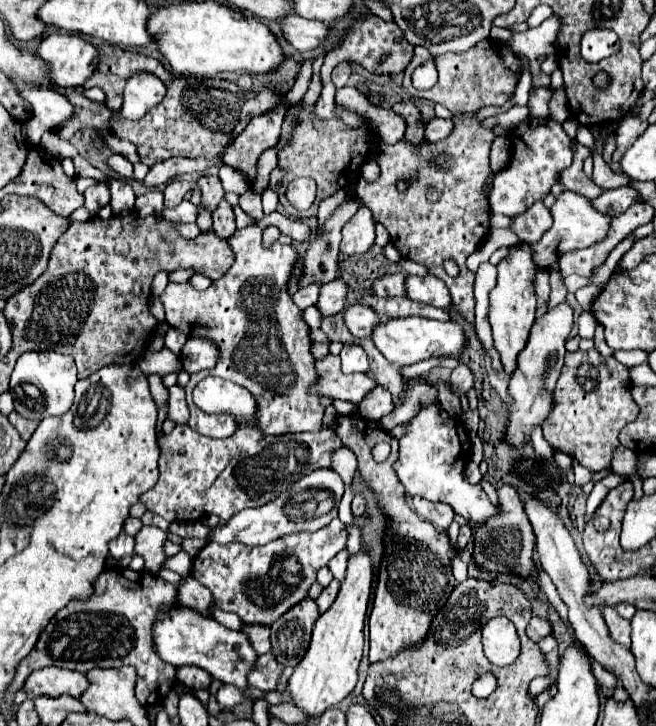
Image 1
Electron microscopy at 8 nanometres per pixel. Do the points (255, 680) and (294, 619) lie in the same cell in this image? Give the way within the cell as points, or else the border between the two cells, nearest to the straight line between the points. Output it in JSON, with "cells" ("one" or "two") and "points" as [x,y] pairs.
{"cells":"two","points":[[271,651],[273,654],[275,654],[276,659],[281,664],[283,664],[283,666],[286,667]]}

